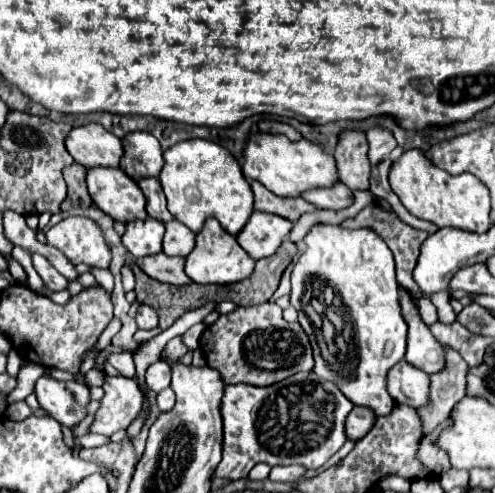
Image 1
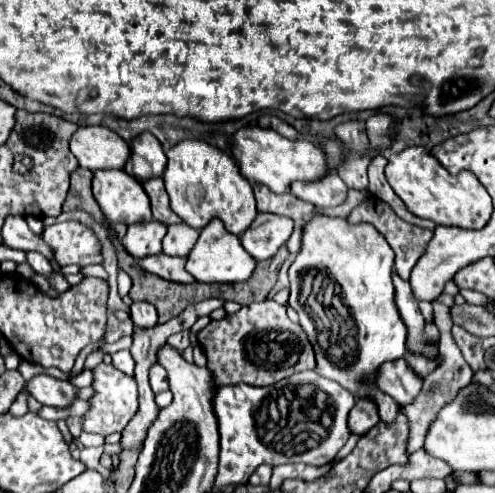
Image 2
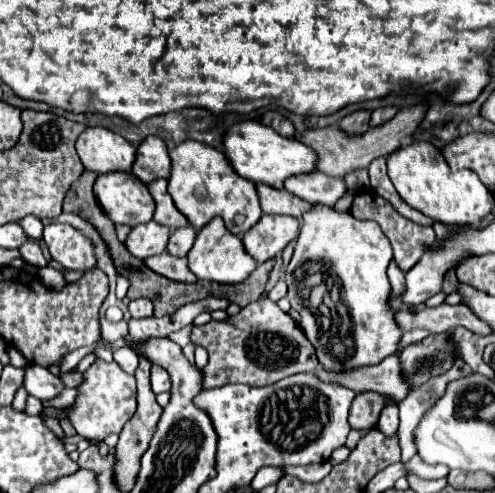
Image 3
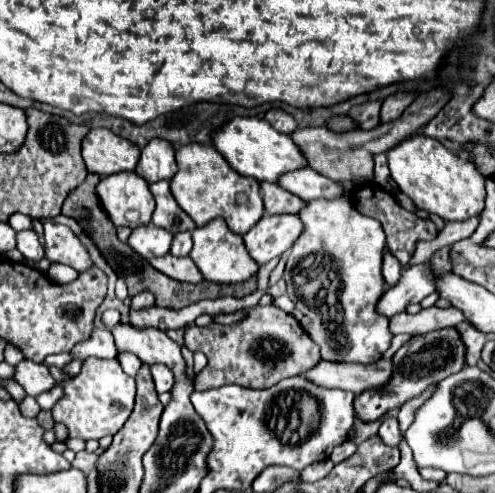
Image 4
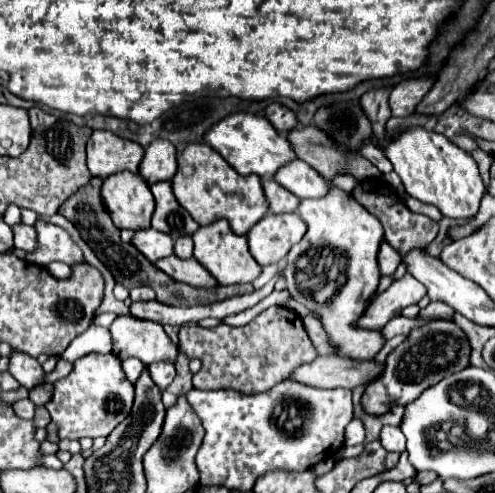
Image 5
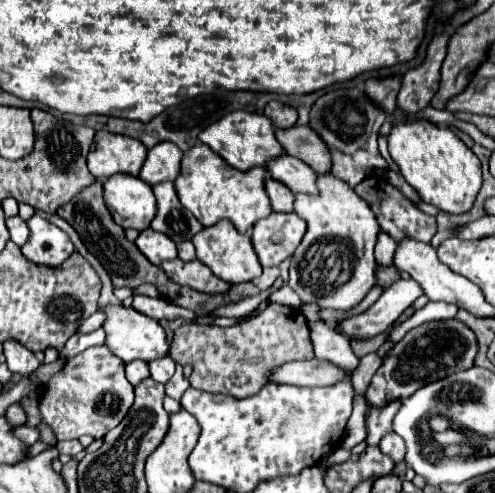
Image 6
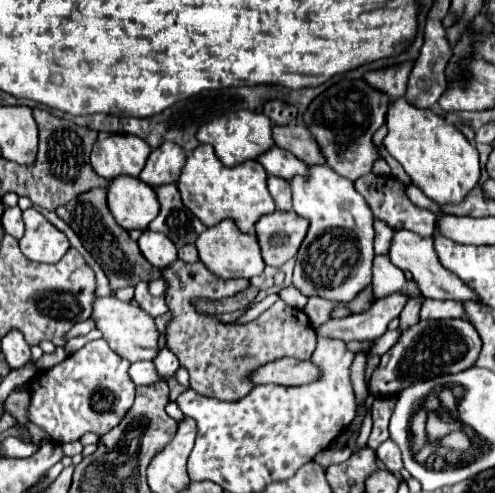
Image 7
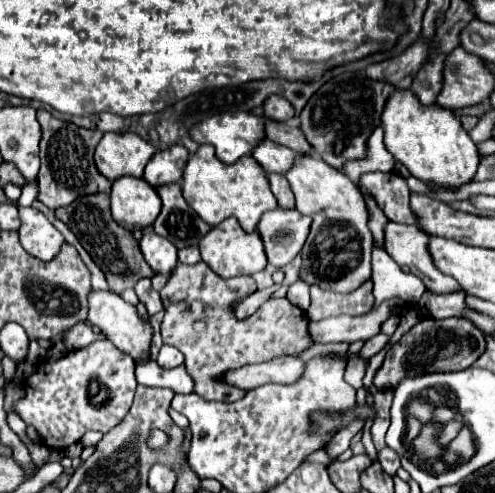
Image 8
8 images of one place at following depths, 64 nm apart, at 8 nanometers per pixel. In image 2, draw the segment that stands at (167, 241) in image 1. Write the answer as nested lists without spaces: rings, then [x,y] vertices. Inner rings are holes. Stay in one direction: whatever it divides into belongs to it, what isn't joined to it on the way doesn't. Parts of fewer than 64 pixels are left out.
[[[174,224],[168,226],[168,234],[164,238],[164,254],[168,256],[188,256],[192,246],[198,240],[198,230],[190,228],[188,224]]]

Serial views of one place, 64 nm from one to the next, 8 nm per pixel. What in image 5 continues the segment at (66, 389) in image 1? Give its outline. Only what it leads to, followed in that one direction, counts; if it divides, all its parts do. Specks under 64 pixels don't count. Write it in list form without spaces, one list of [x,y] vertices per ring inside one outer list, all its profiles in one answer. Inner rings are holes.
[[[12,350],[10,352],[10,364],[8,364],[8,372],[28,390],[42,384],[42,376],[44,370],[40,366],[40,362],[32,356],[28,356],[26,352],[20,350]]]

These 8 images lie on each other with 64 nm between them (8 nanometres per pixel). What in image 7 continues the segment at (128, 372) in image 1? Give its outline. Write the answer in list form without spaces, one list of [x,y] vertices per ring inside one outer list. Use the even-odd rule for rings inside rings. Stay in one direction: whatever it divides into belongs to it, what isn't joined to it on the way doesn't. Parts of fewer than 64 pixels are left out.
[[[134,362],[130,366],[130,378],[134,384],[138,386],[148,386],[148,384],[156,384],[156,382],[166,382],[164,378],[160,378],[154,362]]]

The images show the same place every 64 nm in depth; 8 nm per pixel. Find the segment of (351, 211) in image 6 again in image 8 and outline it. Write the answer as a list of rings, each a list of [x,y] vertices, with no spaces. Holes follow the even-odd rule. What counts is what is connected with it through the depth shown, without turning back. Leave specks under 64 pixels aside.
[[[304,154],[294,156],[286,180],[296,196],[296,210],[314,220],[310,236],[302,248],[302,280],[338,294],[356,290],[370,278],[370,252],[374,242],[372,232],[368,230],[368,212],[362,192],[342,170]]]

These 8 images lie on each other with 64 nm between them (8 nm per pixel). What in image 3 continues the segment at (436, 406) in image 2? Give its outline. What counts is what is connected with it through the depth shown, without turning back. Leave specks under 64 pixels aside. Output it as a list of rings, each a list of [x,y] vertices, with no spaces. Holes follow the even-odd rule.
[[[458,358],[458,362],[454,364],[452,372],[428,380],[426,384],[422,384],[422,388],[410,392],[410,394],[398,404],[398,410],[400,410],[398,442],[400,442],[400,448],[402,448],[402,462],[408,462],[408,460],[416,454],[416,448],[414,448],[412,440],[414,440],[414,428],[416,428],[416,424],[420,422],[422,414],[444,394],[448,382],[452,382],[452,380],[456,380],[456,378],[462,378],[462,376],[468,376],[470,372],[472,372],[472,370],[468,368],[468,364]]]

